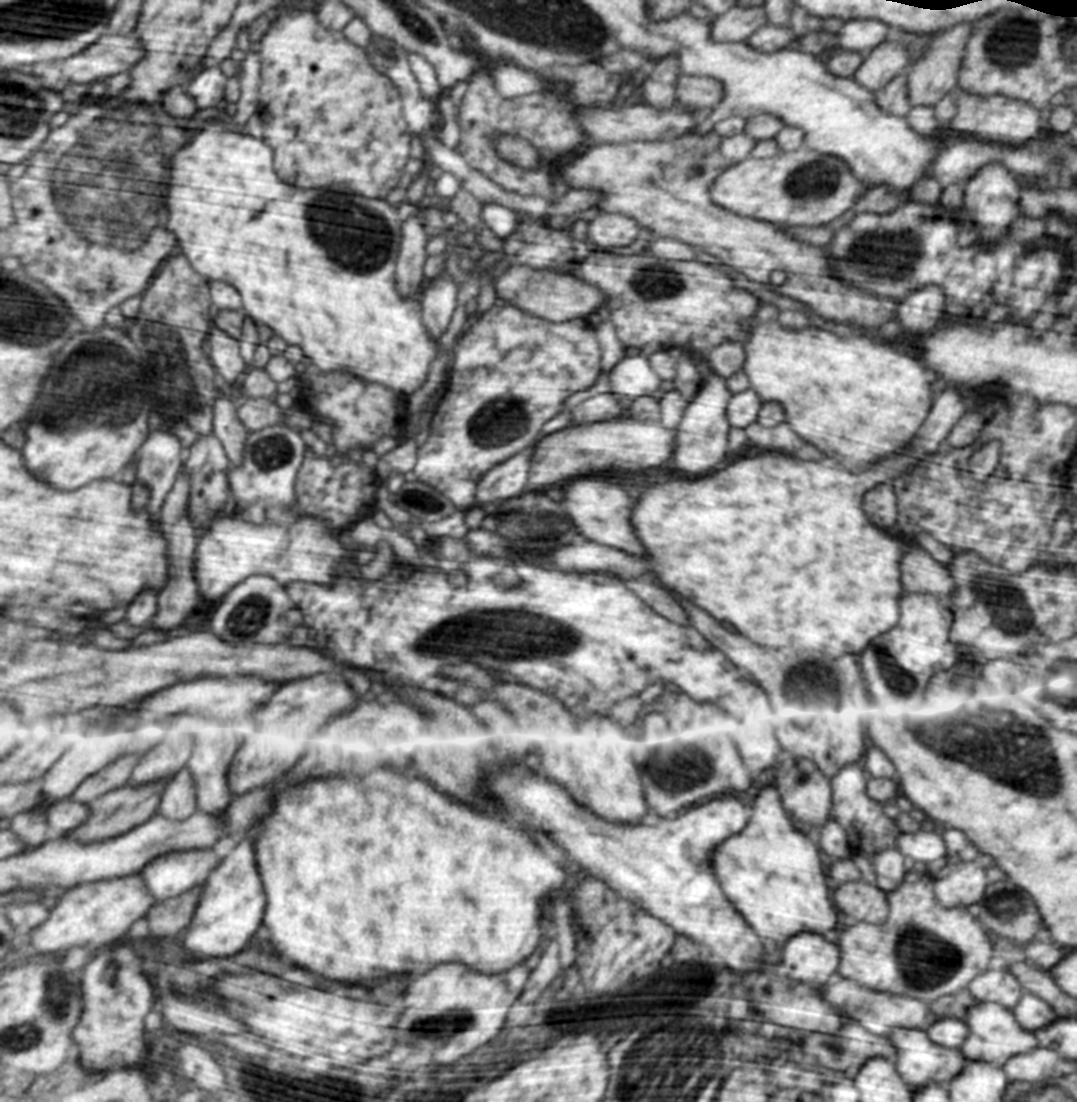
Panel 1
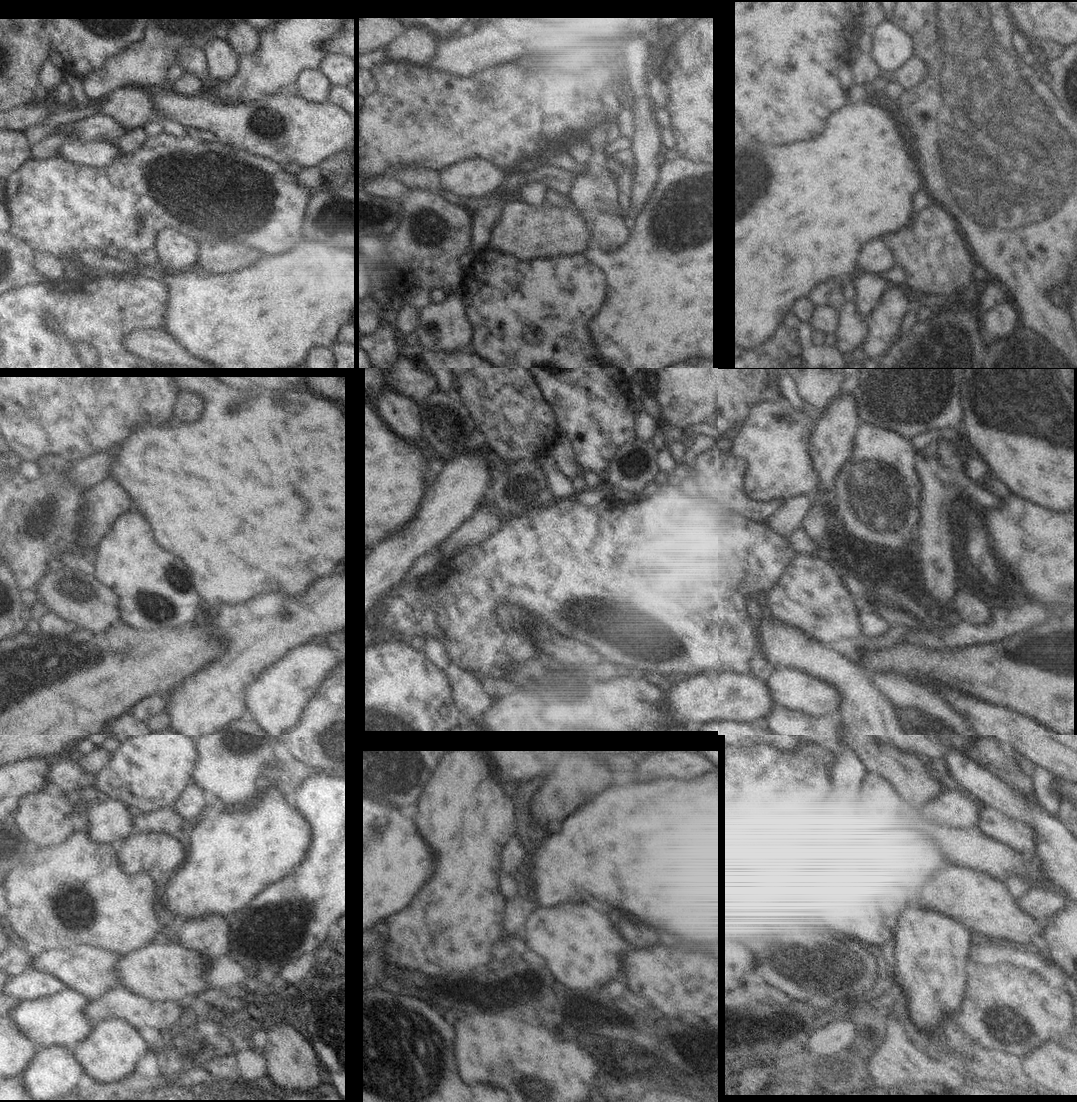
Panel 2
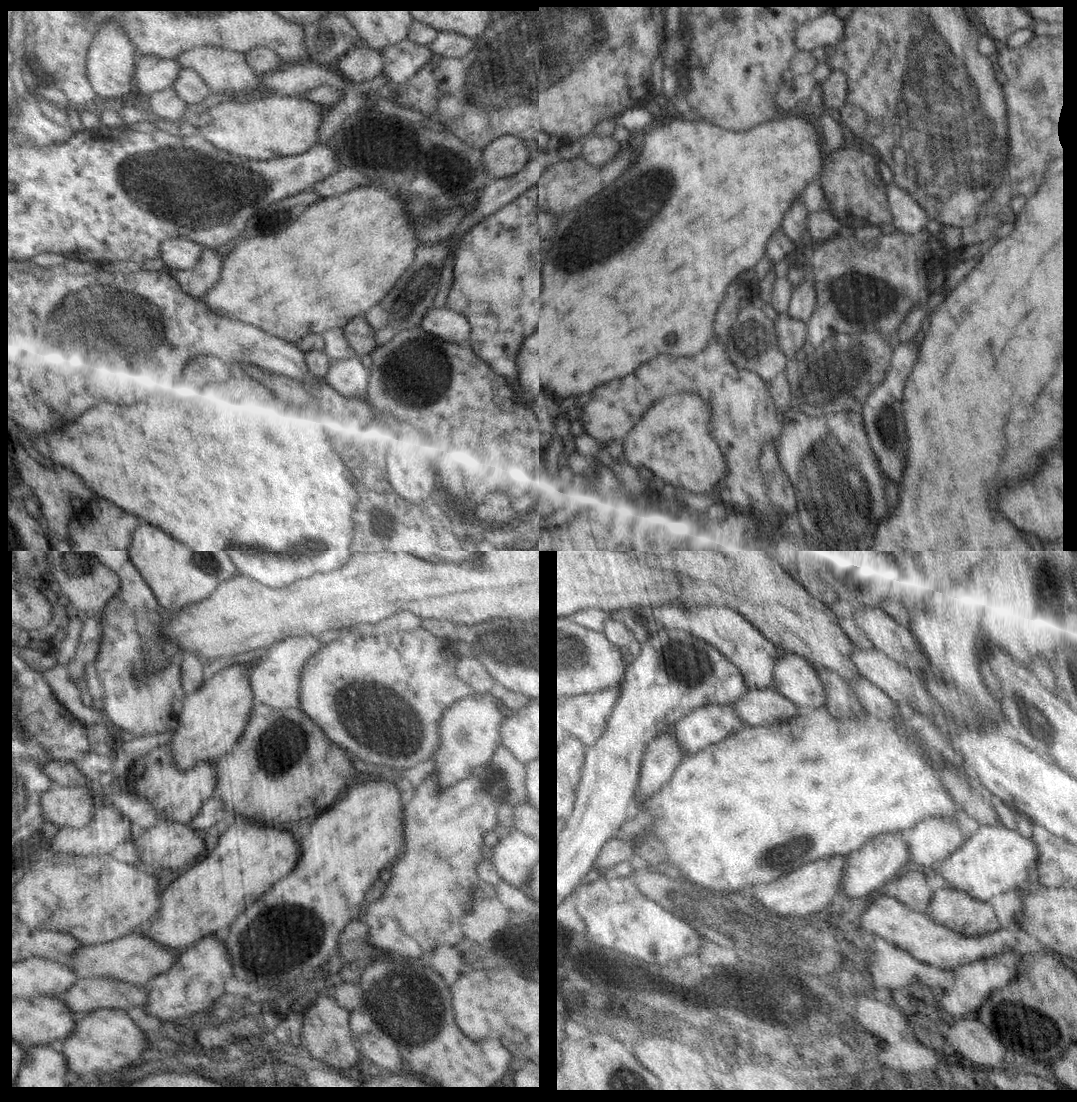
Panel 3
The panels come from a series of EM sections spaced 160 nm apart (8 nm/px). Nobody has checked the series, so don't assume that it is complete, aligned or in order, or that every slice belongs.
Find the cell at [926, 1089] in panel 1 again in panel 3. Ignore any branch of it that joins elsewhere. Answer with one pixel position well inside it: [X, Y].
[42, 1077]

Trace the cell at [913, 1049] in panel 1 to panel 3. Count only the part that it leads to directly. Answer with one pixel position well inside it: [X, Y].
[40, 1021]

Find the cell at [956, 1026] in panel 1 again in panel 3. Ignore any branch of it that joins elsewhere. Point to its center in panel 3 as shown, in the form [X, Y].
[35, 977]

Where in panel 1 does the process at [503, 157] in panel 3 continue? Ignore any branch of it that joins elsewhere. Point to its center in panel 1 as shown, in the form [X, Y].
[609, 230]

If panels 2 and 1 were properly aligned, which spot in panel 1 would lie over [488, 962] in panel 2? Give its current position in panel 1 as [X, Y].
[583, 987]

